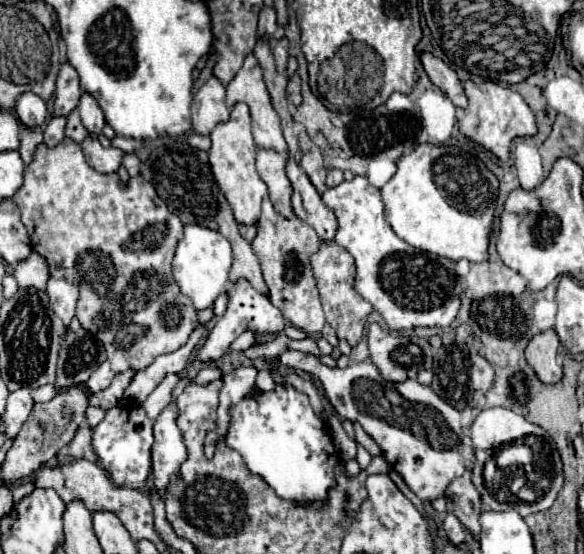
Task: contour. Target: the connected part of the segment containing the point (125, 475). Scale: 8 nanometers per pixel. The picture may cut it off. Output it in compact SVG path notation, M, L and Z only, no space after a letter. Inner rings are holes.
M126 402L118 404L110 410L104 410L104 420L92 428L92 450L100 458L100 466L110 474L114 486L126 486L134 490L142 490L150 476L152 468L152 420L144 412L142 406Z

